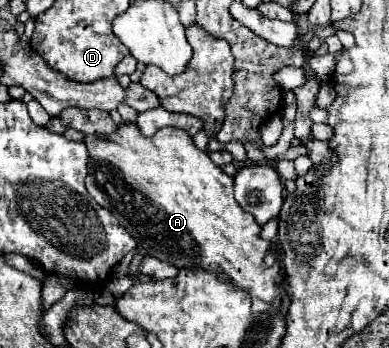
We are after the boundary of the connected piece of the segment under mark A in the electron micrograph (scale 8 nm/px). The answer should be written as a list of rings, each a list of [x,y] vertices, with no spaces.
[[[122,123],[110,135],[86,135],[84,143],[88,147],[88,193],[128,229],[144,253],[184,269],[202,267],[206,271],[220,271],[224,279],[232,279],[250,293],[252,311],[262,313],[280,307],[284,269],[280,269],[278,263],[272,267],[264,263],[264,253],[272,243],[260,239],[260,225],[254,223],[254,217],[246,215],[234,199],[234,179],[214,165],[208,153],[200,151],[186,131],[164,127],[158,129],[154,137],[142,137],[136,123]]]

